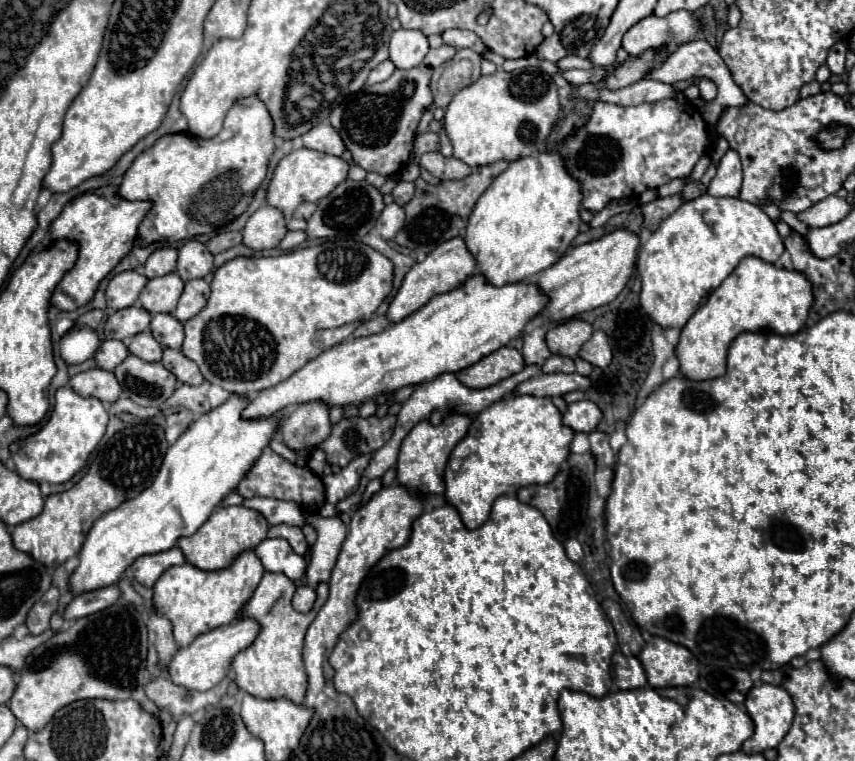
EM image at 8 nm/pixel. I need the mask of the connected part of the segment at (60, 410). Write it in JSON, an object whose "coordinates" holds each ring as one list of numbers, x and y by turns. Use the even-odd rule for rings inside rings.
{"coordinates":[[60,387,56,391,56,403,50,419,44,427,32,437,18,441,10,447,12,459,16,463,16,471,22,479,34,483,66,483,70,481,88,461,88,455,94,451,98,441,106,433,108,411,102,401,90,397,84,399,74,393,70,387]]}

